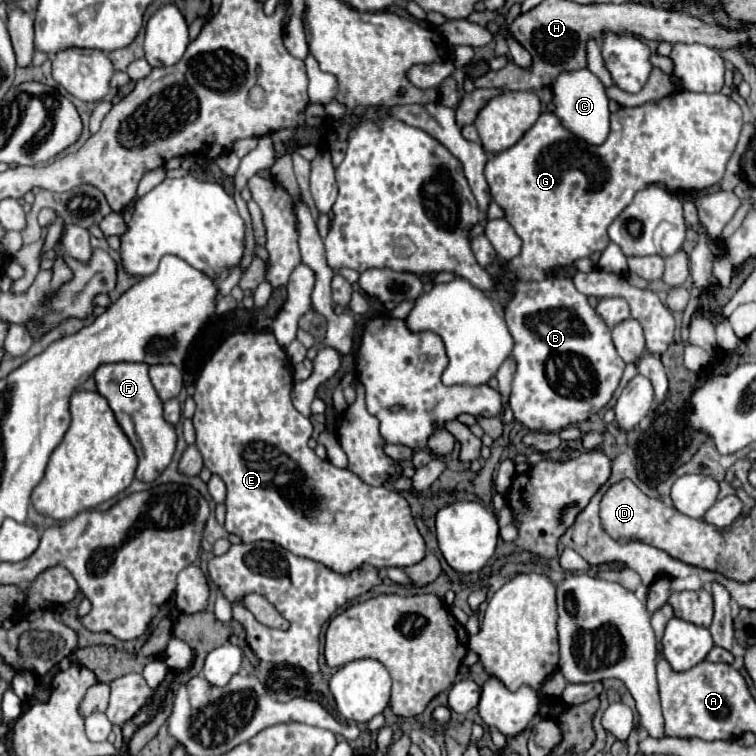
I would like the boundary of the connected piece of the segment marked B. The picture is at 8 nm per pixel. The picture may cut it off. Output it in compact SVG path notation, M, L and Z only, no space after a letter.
M547 278L543 282L519 282L513 288L513 298L505 306L505 322L515 340L511 358L517 362L509 406L515 420L531 430L559 432L569 424L585 422L605 408L619 386L625 370L623 358L611 342L611 330L599 322L599 316L589 306L571 278Z

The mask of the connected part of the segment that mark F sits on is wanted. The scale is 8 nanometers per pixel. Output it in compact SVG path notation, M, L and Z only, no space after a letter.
M115 362L115 364L101 364L95 370L97 392L109 402L121 430L137 450L139 466L135 476L143 482L151 482L159 476L161 468L167 468L177 444L177 432L171 422L163 416L163 402L157 396L149 374L149 366L145 362Z

